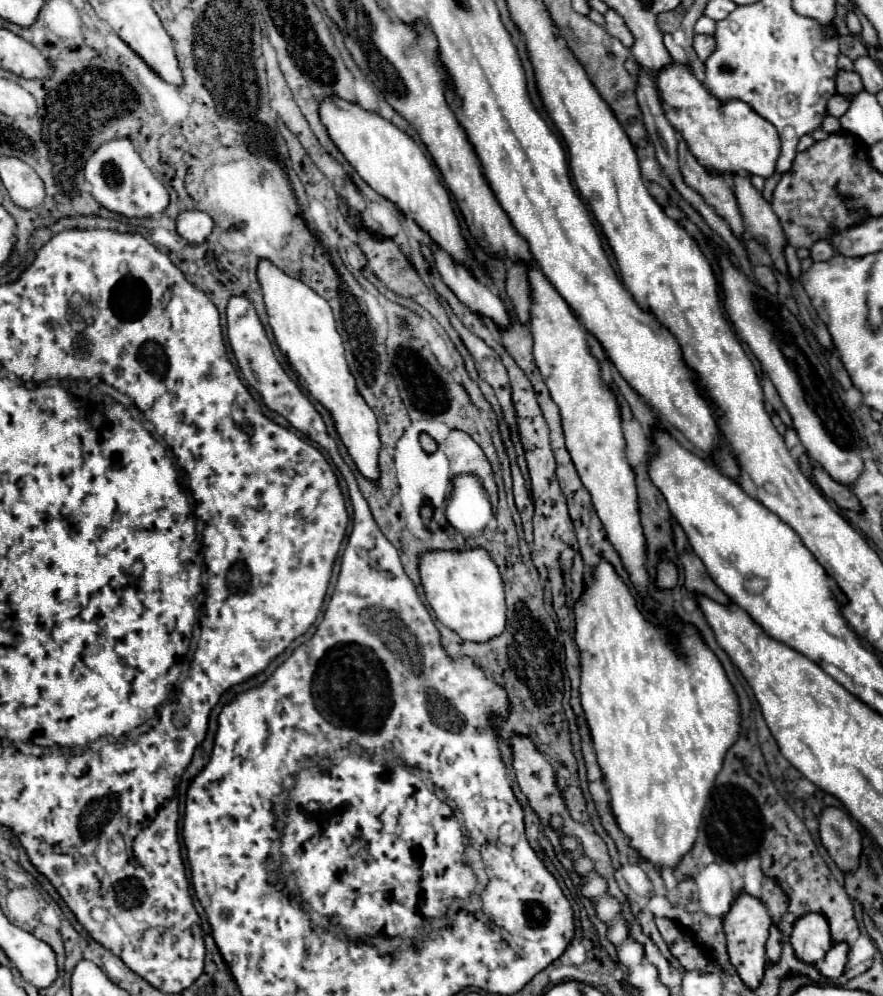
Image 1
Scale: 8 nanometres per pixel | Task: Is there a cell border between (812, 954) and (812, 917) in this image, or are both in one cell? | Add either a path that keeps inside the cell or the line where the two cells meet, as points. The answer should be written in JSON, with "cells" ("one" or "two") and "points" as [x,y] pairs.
{"cells":"one","points":[[813,936]]}

